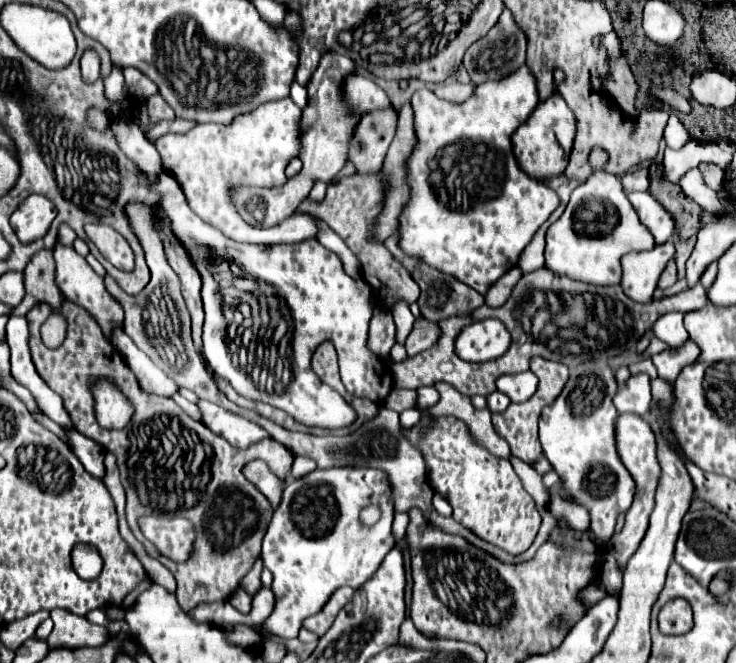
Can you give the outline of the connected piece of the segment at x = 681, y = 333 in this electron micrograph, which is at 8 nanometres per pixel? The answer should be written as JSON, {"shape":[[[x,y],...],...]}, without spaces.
{"shape":[[[664,314],[660,316],[654,326],[652,326],[652,332],[656,338],[660,338],[662,342],[666,342],[670,348],[676,348],[676,346],[682,346],[686,340],[688,340],[688,332],[684,330],[684,322],[682,322],[682,314]]]}

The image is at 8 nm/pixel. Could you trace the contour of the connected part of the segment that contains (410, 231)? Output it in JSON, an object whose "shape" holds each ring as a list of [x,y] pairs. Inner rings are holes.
{"shape":[[[520,66],[520,70],[508,74],[508,78],[500,78],[500,80],[484,82],[484,84],[476,86],[474,92],[472,92],[472,96],[470,96],[466,102],[462,102],[462,104],[450,104],[450,102],[438,98],[434,92],[430,92],[430,90],[418,90],[418,92],[412,96],[412,108],[414,108],[414,116],[416,116],[418,146],[416,146],[414,154],[410,156],[410,160],[408,160],[408,168],[410,168],[408,180],[410,180],[410,186],[412,186],[412,196],[410,196],[410,202],[406,204],[402,216],[400,216],[400,228],[398,228],[398,232],[400,232],[400,236],[402,236],[400,246],[402,246],[402,250],[404,250],[406,254],[418,256],[418,258],[422,258],[424,262],[428,262],[430,266],[434,266],[434,268],[438,268],[438,270],[442,270],[442,272],[446,272],[446,274],[456,276],[460,282],[464,282],[466,286],[478,290],[480,294],[486,294],[486,290],[488,290],[500,276],[504,276],[512,266],[516,266],[516,262],[518,262],[522,250],[524,250],[524,248],[528,246],[528,242],[532,240],[532,234],[536,234],[536,230],[548,220],[548,216],[550,216],[550,214],[558,208],[558,204],[560,204],[560,196],[558,196],[552,188],[548,188],[548,186],[544,184],[544,180],[536,180],[536,178],[528,176],[524,170],[520,170],[520,166],[518,166],[518,162],[516,162],[516,158],[514,158],[514,154],[512,154],[512,142],[510,142],[510,138],[512,138],[512,134],[516,132],[516,128],[518,128],[522,122],[528,120],[528,116],[534,112],[536,106],[538,106],[536,78],[534,78],[534,74],[532,74],[532,70],[530,70],[528,66]],[[456,144],[460,146],[460,152],[452,154],[452,150],[448,150],[450,154],[448,154],[446,162],[444,162],[442,166],[432,166],[432,162],[436,160],[436,156],[438,156],[440,150],[444,150],[444,148],[448,148],[448,146],[456,146]]]}

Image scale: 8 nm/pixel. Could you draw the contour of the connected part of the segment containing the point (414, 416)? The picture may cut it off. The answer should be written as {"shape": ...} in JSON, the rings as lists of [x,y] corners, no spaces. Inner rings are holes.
{"shape":[[[404,410],[402,414],[400,414],[400,424],[402,424],[402,428],[412,428],[414,424],[418,424],[420,422],[420,412],[418,410]]]}

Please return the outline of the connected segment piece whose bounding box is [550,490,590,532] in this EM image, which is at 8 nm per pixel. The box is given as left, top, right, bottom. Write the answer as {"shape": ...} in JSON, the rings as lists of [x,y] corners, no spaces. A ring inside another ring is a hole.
{"shape":[[[550,490],[550,510],[556,518],[564,516],[574,530],[590,530],[590,514],[584,506],[578,506],[571,502],[562,502],[562,498],[556,494],[556,490]]]}

